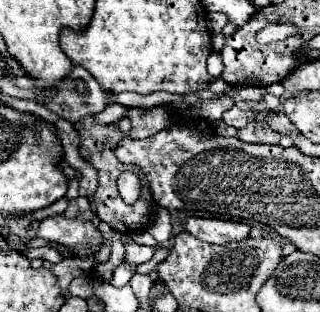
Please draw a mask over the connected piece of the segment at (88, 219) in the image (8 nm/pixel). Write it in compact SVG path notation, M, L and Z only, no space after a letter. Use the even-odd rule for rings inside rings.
M78 198L78 216L50 216L44 218L36 230L38 238L60 242L64 246L72 246L76 256L90 256L102 244L102 234L94 226L94 214L90 210L88 198Z

